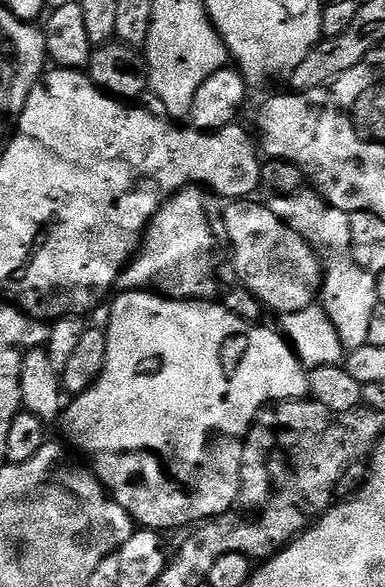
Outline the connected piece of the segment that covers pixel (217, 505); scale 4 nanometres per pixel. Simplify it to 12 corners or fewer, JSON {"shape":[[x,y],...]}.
{"shape":[[124,291],[63,440],[137,526],[240,495],[261,409],[307,398],[276,329]]}

